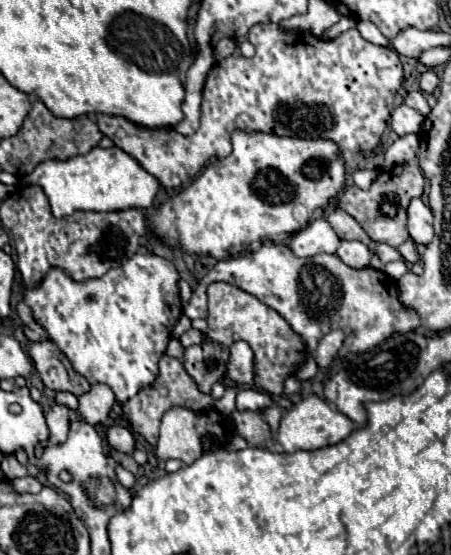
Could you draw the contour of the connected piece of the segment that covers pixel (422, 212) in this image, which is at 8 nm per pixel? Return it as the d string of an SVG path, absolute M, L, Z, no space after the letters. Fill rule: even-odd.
M411 200L409 204L409 222L407 222L407 228L409 228L409 234L413 238L415 244L429 244L433 240L433 214L431 214L431 208L421 200Z

